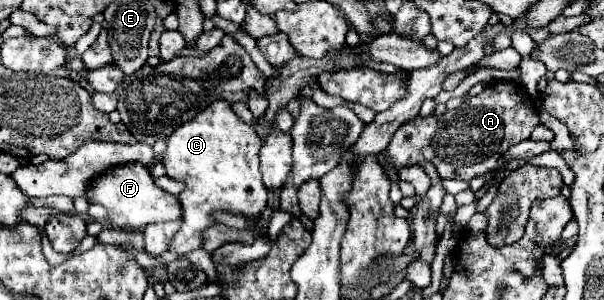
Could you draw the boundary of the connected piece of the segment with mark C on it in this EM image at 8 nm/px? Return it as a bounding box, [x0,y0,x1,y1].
[162,102,268,258]

